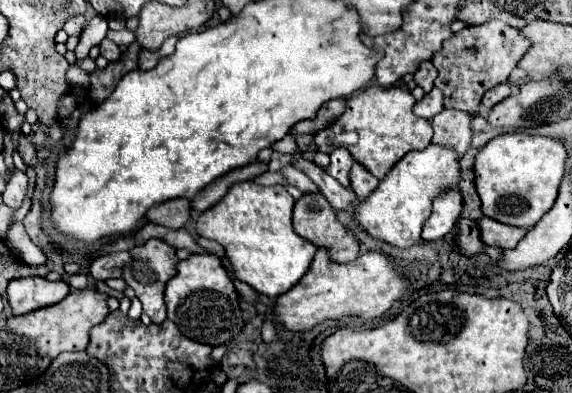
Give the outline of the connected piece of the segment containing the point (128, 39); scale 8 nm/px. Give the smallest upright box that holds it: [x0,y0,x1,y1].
[106,30,136,46]

